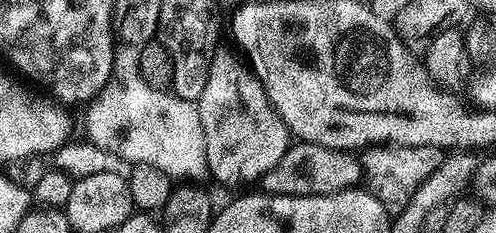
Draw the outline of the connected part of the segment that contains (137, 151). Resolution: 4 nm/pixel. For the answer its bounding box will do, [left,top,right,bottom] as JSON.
[86,45,208,180]

